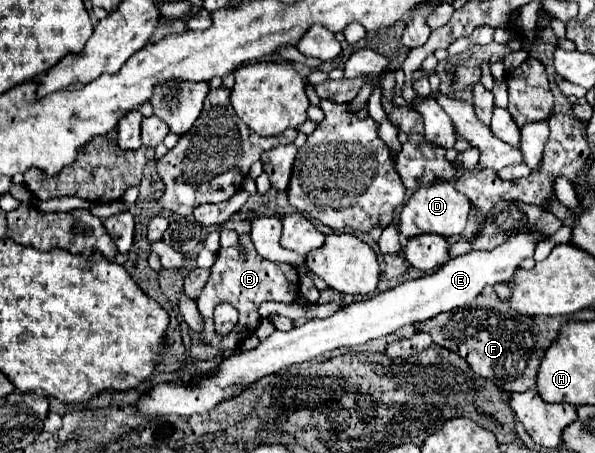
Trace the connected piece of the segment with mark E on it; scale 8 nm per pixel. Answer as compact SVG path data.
M537 230L511 234L507 238L507 242L503 242L501 246L497 246L493 250L471 250L469 254L449 260L447 264L443 264L439 268L439 272L435 272L431 276L407 280L407 282L395 286L393 290L381 292L369 300L349 304L343 310L335 312L331 318L309 320L299 328L291 328L289 332L275 330L255 350L249 350L249 352L241 350L239 354L225 358L215 370L205 374L197 384L191 384L191 386L157 384L153 390L145 392L139 398L137 406L143 414L151 414L151 416L155 416L155 414L191 416L191 414L209 412L219 402L241 394L259 378L273 374L281 368L313 360L313 358L321 356L323 352L329 352L335 348L355 348L355 346L365 344L373 338L387 336L407 324L423 322L423 320L435 318L441 312L451 312L455 308L463 308L473 298L477 298L485 286L495 286L497 282L511 280L515 270L519 268L519 264L527 258L533 258L535 246L543 238L545 238L545 234L541 234Z

